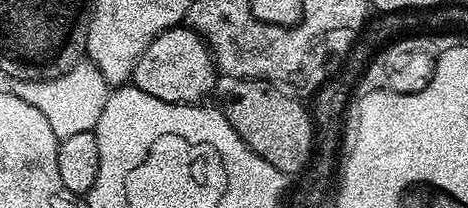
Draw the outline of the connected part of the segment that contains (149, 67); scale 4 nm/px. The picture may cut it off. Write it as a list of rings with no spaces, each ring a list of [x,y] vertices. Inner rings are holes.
[[[175,27],[156,35],[156,39],[152,39],[152,43],[148,43],[148,47],[138,56],[132,83],[140,91],[148,91],[148,95],[156,95],[156,99],[164,99],[164,103],[197,105],[209,98],[206,96],[214,89],[214,77],[216,78],[216,70],[209,45],[193,29]]]

